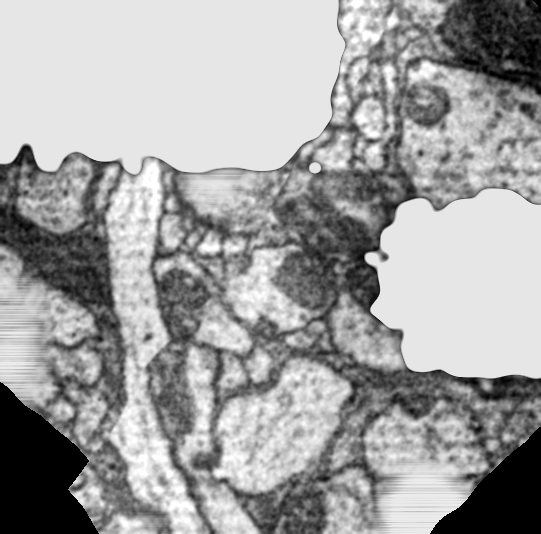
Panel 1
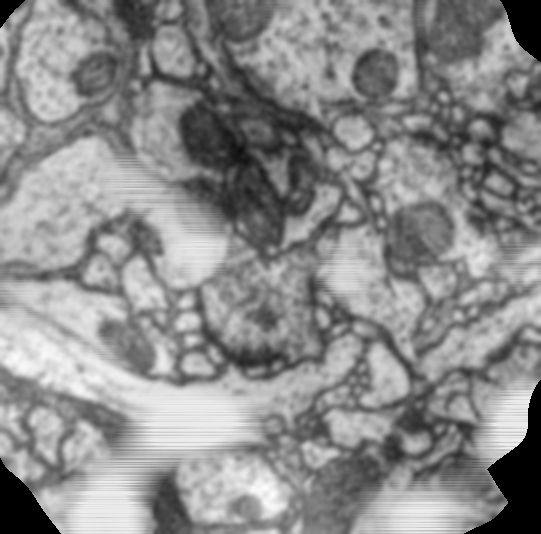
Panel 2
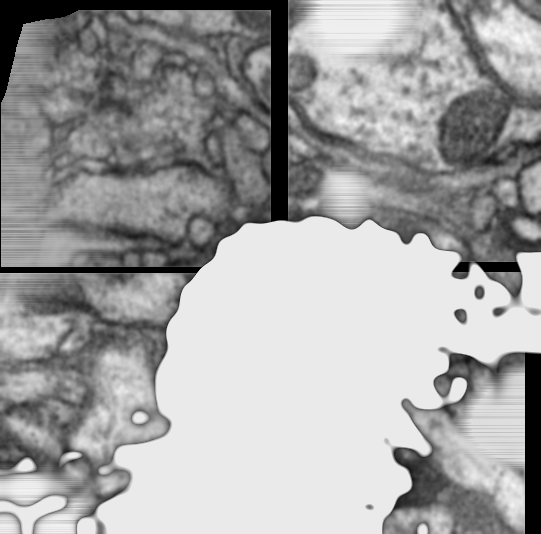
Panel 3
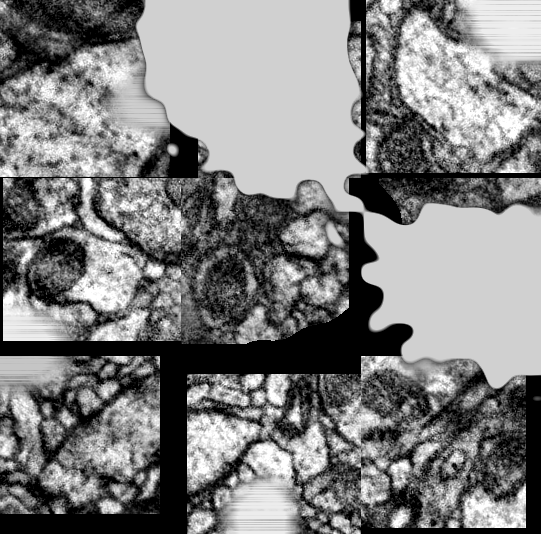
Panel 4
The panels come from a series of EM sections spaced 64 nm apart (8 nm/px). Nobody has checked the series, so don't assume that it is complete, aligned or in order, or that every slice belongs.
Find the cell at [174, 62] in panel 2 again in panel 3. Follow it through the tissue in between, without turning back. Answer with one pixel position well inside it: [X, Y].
[476, 215]

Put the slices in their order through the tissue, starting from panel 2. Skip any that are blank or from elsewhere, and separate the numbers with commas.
2, 1, 3, 4

